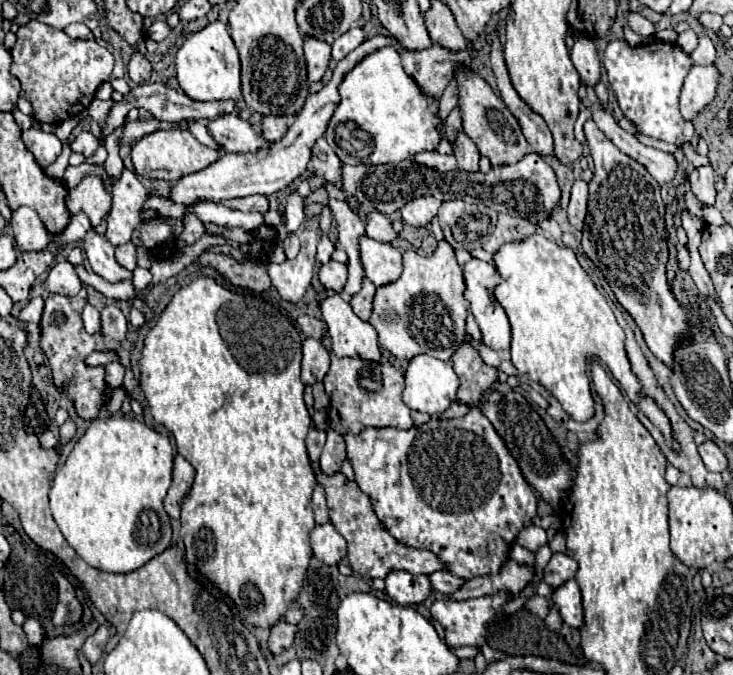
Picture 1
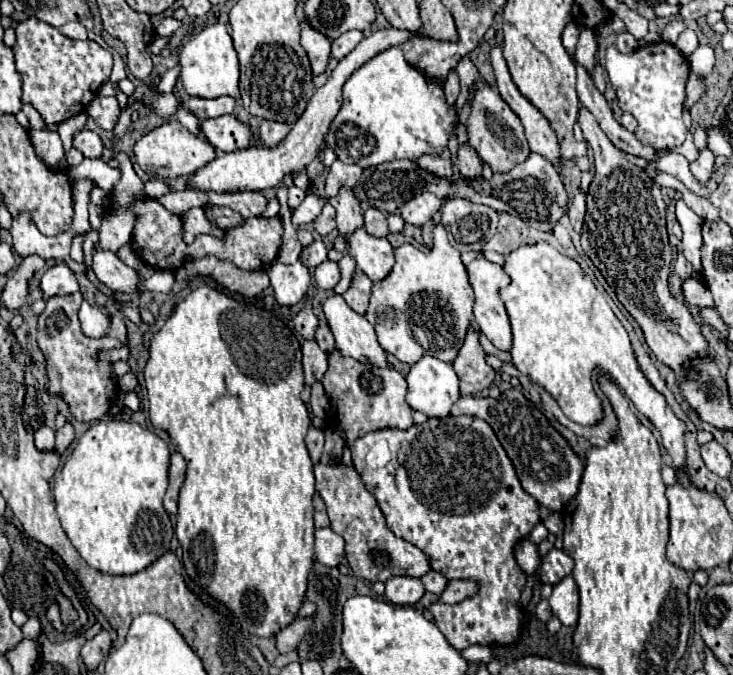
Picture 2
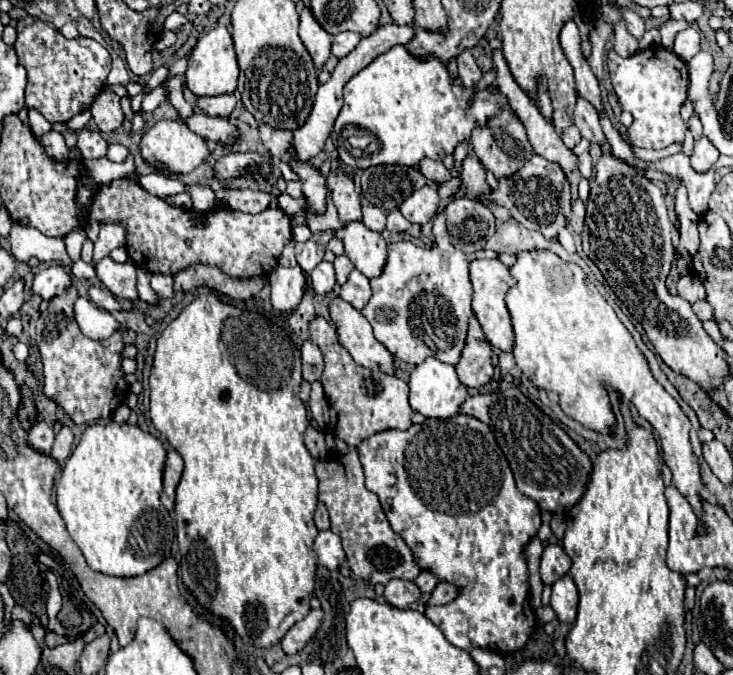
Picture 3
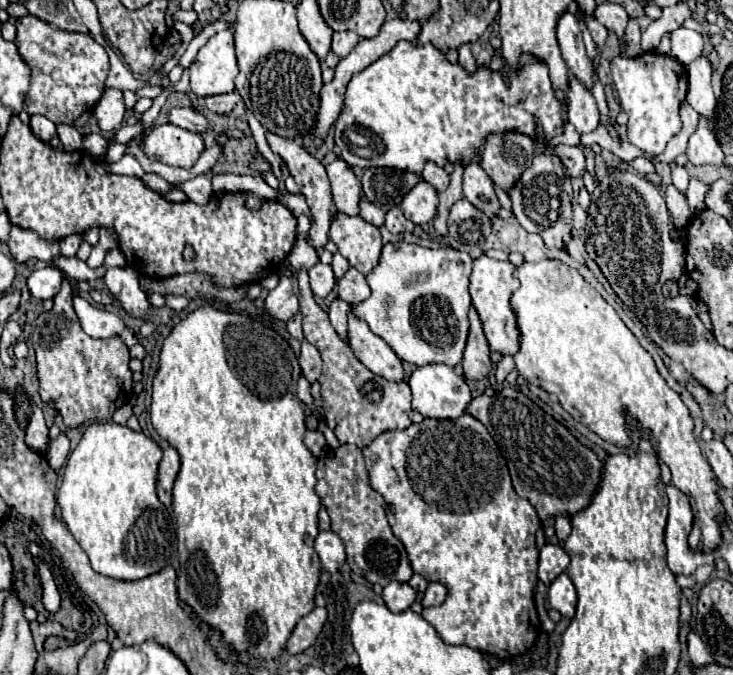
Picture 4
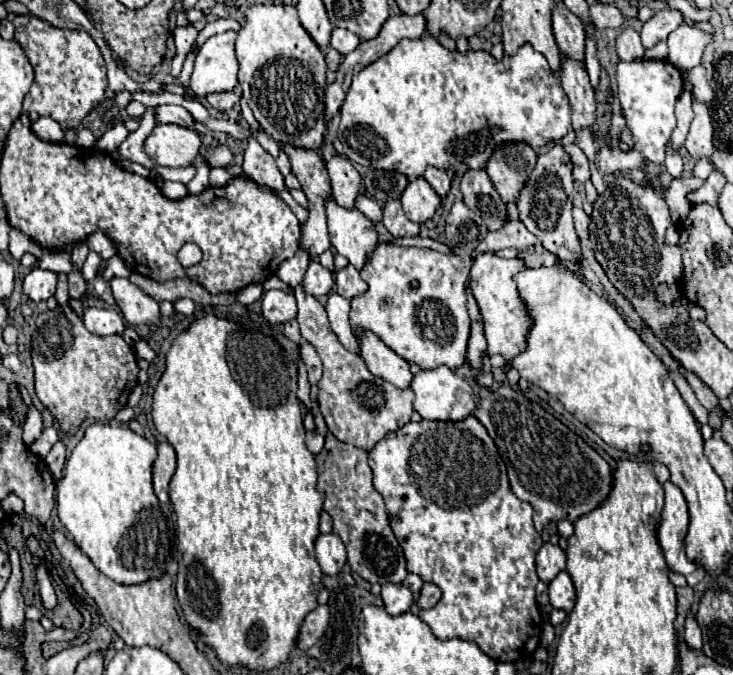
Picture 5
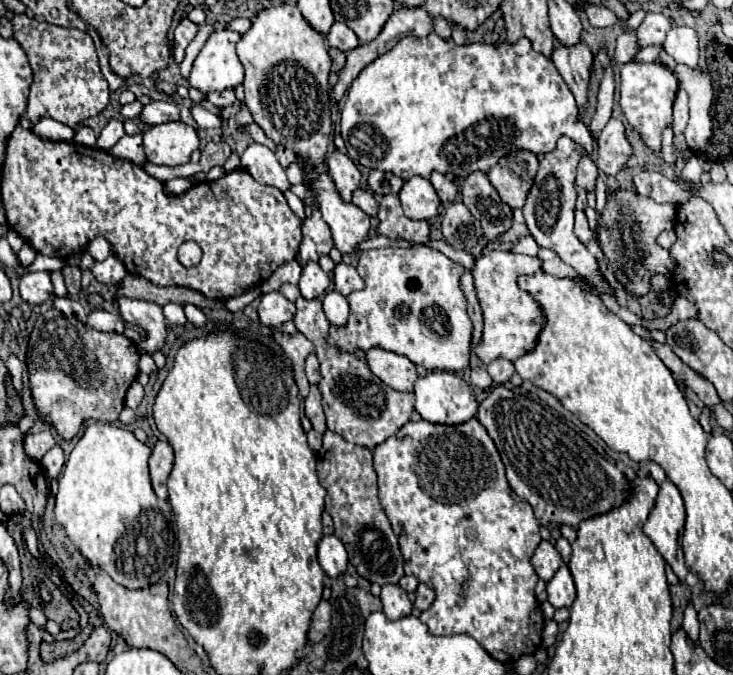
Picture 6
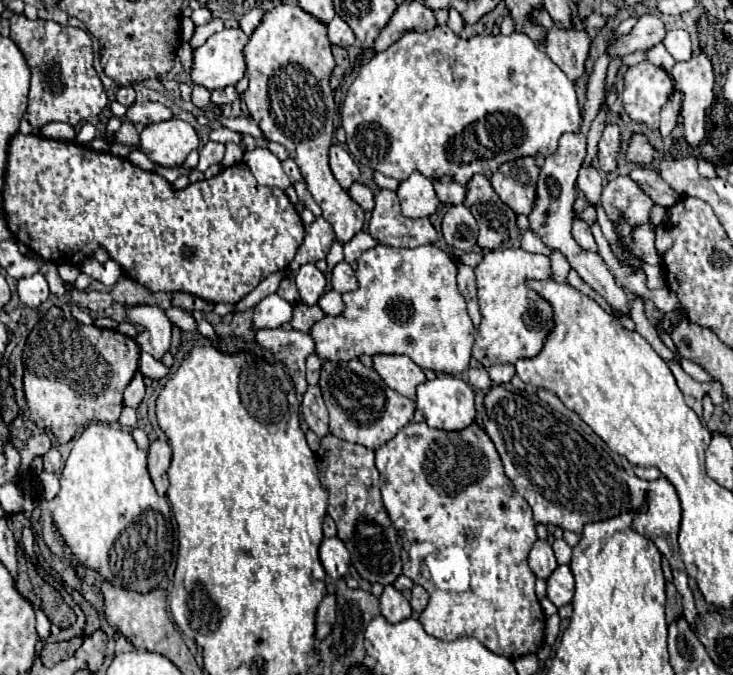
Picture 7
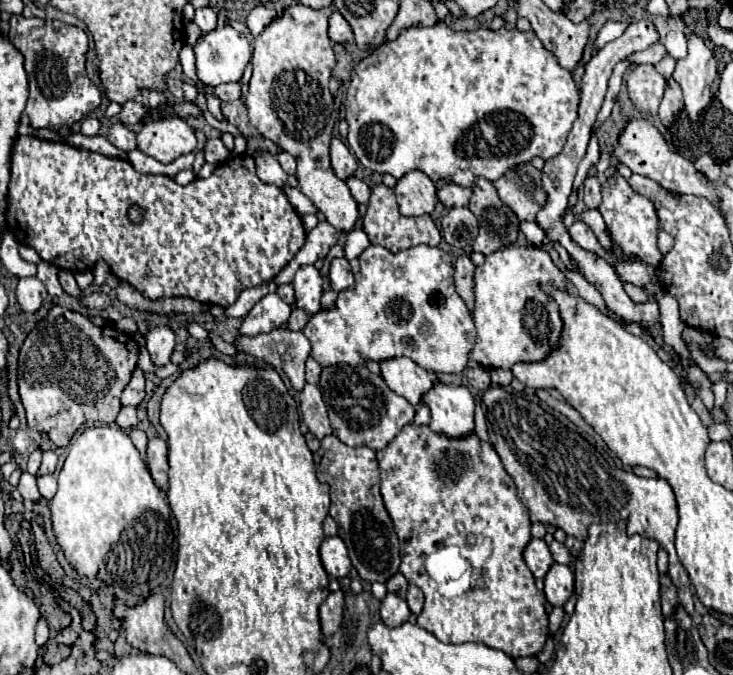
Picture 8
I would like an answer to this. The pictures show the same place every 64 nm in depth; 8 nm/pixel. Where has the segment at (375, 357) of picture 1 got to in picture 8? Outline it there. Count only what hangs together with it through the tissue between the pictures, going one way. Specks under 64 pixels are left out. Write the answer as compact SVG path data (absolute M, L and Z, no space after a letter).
M410 358L384 360L380 362L380 368L388 388L406 398L412 406L418 406L420 396L424 396L424 392L428 392L428 388L432 388L434 384L434 376Z

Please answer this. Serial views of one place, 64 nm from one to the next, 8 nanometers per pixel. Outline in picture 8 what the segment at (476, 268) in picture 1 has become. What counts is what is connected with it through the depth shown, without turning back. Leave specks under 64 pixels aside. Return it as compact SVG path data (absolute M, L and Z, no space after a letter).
M508 246L500 248L494 254L486 256L486 262L476 268L474 272L474 324L476 324L476 344L470 352L470 360L478 362L480 366L492 368L512 368L514 362L540 362L552 348L556 348L556 340L560 340L562 320L558 304L542 290L542 284L552 284L560 290L566 290L568 278L554 266L548 252L532 246Z

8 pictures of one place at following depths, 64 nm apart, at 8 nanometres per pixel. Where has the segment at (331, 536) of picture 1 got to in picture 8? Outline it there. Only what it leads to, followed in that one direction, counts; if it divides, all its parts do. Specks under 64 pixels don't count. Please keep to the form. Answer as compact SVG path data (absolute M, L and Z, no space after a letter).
M338 536L326 538L322 542L320 558L322 558L322 564L324 564L326 572L334 578L344 578L352 568L350 558L348 558L348 548Z

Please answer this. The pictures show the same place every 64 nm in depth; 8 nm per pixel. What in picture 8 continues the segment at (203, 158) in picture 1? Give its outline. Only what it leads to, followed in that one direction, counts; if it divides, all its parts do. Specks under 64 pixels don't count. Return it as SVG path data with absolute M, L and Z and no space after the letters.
M160 120L144 126L144 132L136 136L138 150L156 158L162 164L176 160L196 148L194 130L186 120Z

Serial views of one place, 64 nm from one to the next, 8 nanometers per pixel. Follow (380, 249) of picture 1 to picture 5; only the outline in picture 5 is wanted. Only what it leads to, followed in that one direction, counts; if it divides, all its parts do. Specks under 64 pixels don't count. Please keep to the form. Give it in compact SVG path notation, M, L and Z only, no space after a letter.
M332 198L326 200L326 222L330 242L336 252L346 256L350 264L360 270L366 262L366 256L378 244L374 224L360 210L342 208Z

